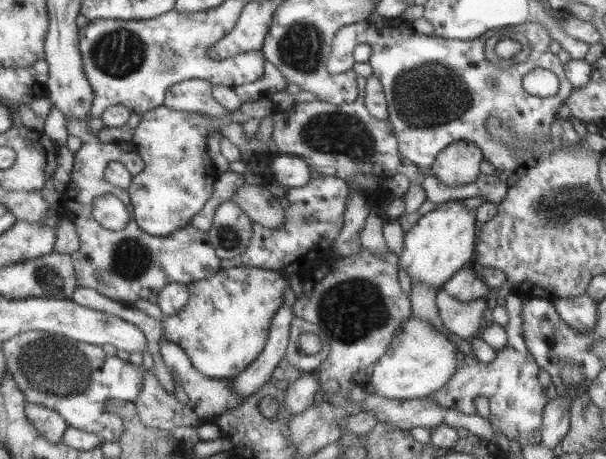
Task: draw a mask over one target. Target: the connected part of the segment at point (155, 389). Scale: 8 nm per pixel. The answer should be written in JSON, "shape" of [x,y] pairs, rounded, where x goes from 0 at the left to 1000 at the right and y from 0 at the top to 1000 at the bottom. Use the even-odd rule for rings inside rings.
{"shape":[[[251,802],[241,804],[233,854],[219,876],[243,930],[285,939],[299,928],[327,930],[333,919],[310,878],[299,878],[285,858],[276,856]]]}

